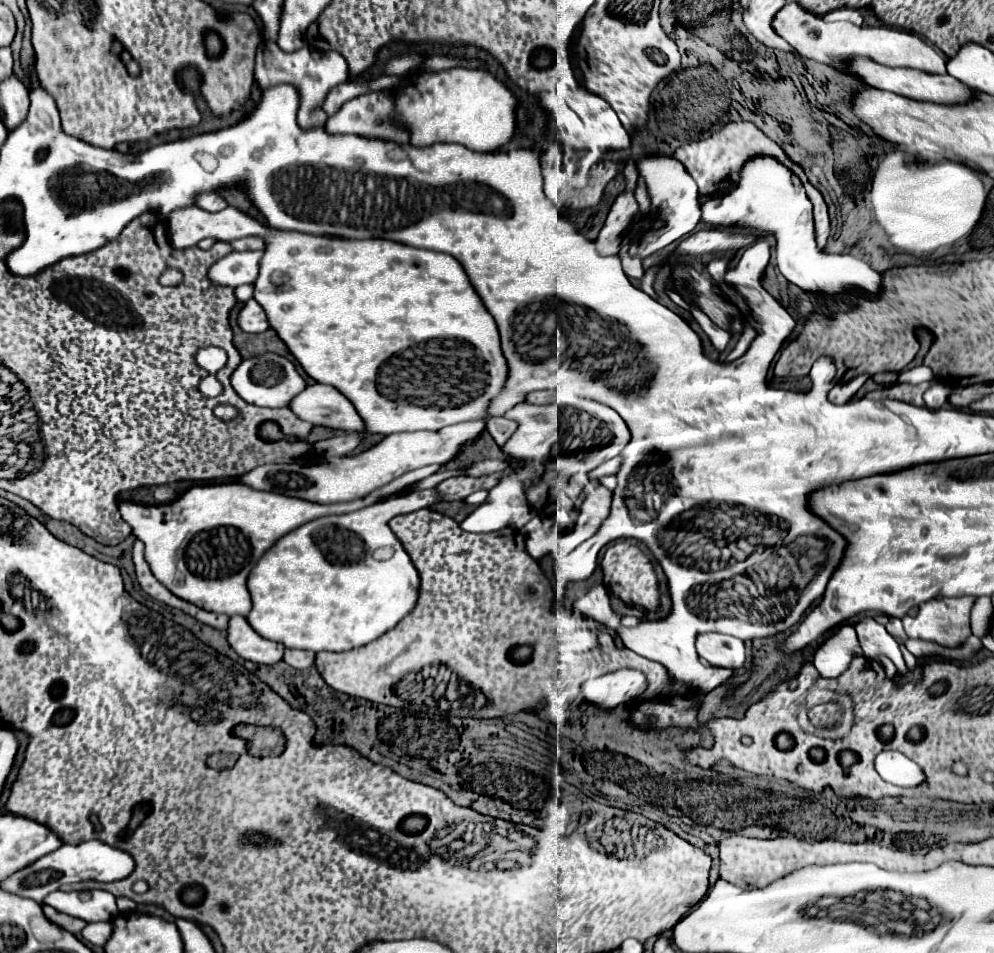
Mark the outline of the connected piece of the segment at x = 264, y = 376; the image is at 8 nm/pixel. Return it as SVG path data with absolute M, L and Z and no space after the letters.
M261 353L259 357L243 359L241 365L231 375L231 385L245 401L259 407L287 407L289 401L305 389L303 377L297 373L295 365L281 357L279 353Z

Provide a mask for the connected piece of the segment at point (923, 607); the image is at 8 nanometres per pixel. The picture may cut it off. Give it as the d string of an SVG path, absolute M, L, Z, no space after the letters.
M963 595L963 597L943 597L943 599L931 599L919 605L919 611L915 617L905 615L903 621L903 629L907 633L909 639L923 639L923 641L931 641L943 647L961 647L963 641L971 635L971 627L969 627L969 613L971 607L975 603L975 597L971 595Z

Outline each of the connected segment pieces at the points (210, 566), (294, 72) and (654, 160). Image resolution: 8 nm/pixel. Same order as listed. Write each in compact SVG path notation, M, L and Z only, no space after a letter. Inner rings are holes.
M427 465L405 473L397 481L377 489L363 499L349 503L319 505L279 493L255 491L241 483L217 483L217 485L195 485L183 497L171 505L141 507L135 503L121 503L121 515L133 527L133 535L145 543L145 557L151 565L153 575L177 597L213 613L223 615L247 615L251 597L247 591L247 577L253 565L263 557L277 539L289 531L325 515L343 515L361 507L373 505L379 497L401 493L407 485L433 475L439 467Z
M263 43L257 51L257 67L255 67L255 81L259 89L274 86L276 83L291 83L299 85L301 89L301 109L297 115L297 123L301 123L305 129L311 125L323 125L327 115L321 109L321 101L325 99L327 91L339 83L345 83L349 79L347 63L345 59L335 51L317 51L313 47L303 47L297 53L285 53L275 43Z
M647 153L639 159L637 163L639 175L643 177L645 185L647 185L647 193L651 199L651 209L657 211L659 219L665 223L661 229L649 229L643 233L643 237L635 243L629 243L629 253L633 257L647 257L649 253L655 253L659 249L663 249L669 243L679 241L681 237L689 235L695 225L701 219L701 205L699 205L699 193L697 193L697 183L693 181L693 177L687 173L687 169L683 167L681 161L677 161L675 157L669 155L661 155L661 153Z

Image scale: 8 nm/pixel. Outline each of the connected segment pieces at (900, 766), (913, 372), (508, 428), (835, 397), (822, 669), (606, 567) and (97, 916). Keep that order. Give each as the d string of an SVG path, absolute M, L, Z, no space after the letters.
M881 751L875 757L875 771L887 783L893 783L899 787L917 787L925 781L921 767L899 751Z
M919 365L919 367L913 367L913 369L907 369L899 375L899 381L903 383L911 383L911 385L919 385L923 381L931 381L933 379L933 373L931 369L925 365Z
M491 417L491 419L487 419L487 429L491 431L491 435L495 437L495 441L499 443L499 445L503 445L503 441L507 441L509 437L511 437L511 433L515 431L515 423L513 421L507 421L507 419L497 419L497 417Z
M860 375L851 381L847 381L847 383L836 383L835 387L829 391L829 401L837 403L837 405L847 403L847 401L859 391L859 387L861 387L861 385L869 378L870 375Z
M843 624L816 649L812 661L821 677L839 677L857 655L861 655L861 647L855 629L849 624Z
M619 541L611 545L601 559L603 569L603 583L611 595L621 599L623 603L631 605L643 605L645 609L655 609L659 605L659 591L657 591L657 577L653 571L651 561L639 551L639 547Z
M93 889L93 891L53 891L45 897L45 903L59 909L65 915L79 917L87 923L95 921L111 921L119 909L115 905L115 897L109 891Z

